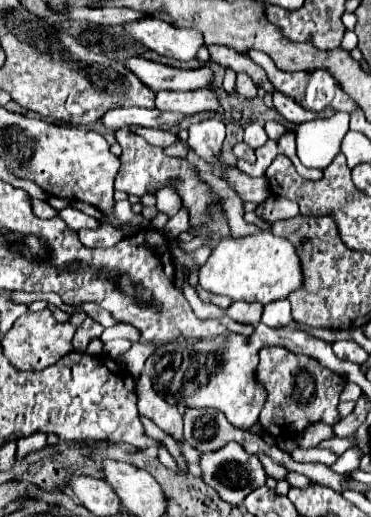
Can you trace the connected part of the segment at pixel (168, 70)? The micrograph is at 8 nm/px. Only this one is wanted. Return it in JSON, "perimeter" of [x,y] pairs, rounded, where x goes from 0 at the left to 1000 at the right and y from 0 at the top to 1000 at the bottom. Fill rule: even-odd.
{"perimeter":[[[375,108],[342,116],[337,124],[412,178],[434,178],[434,174],[504,178],[504,174],[536,174],[536,170],[569,174],[569,162],[574,162],[574,135],[563,128],[488,135],[488,132],[445,128]]]}

